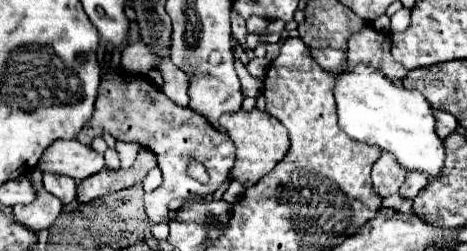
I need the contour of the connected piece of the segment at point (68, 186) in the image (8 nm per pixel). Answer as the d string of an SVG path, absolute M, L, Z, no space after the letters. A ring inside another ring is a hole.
M44 172L42 184L50 194L60 198L62 204L70 204L72 200L76 200L76 180L74 178L66 178L54 172Z

